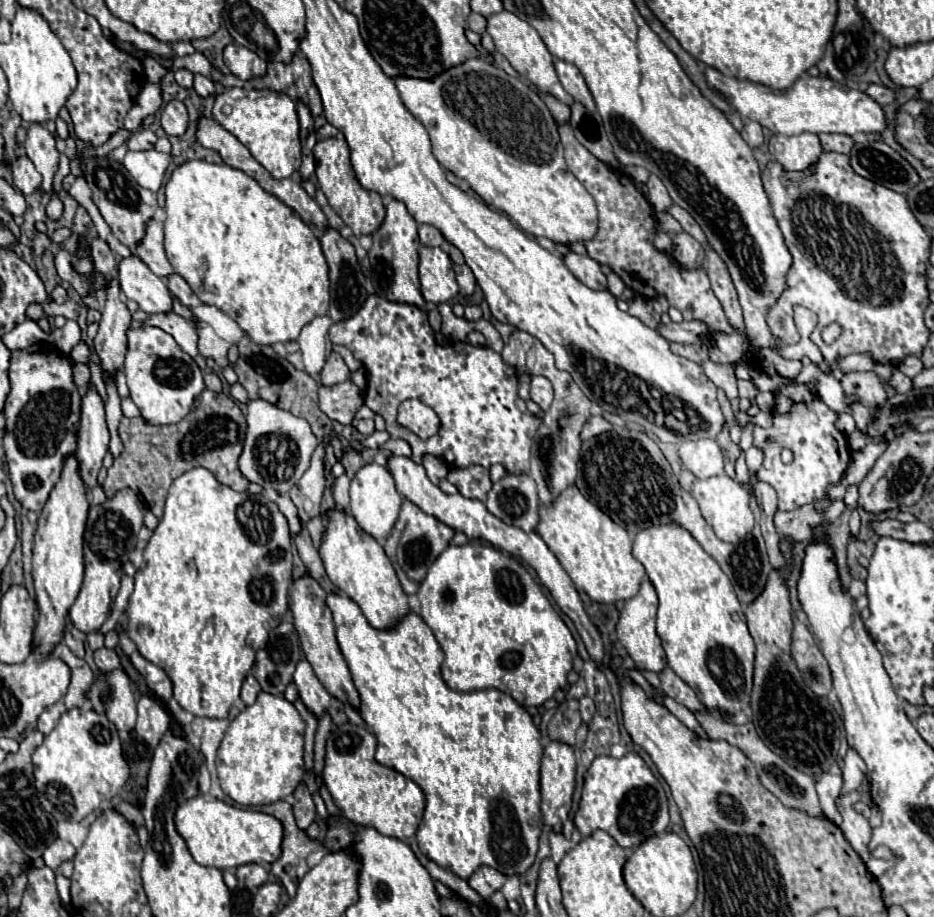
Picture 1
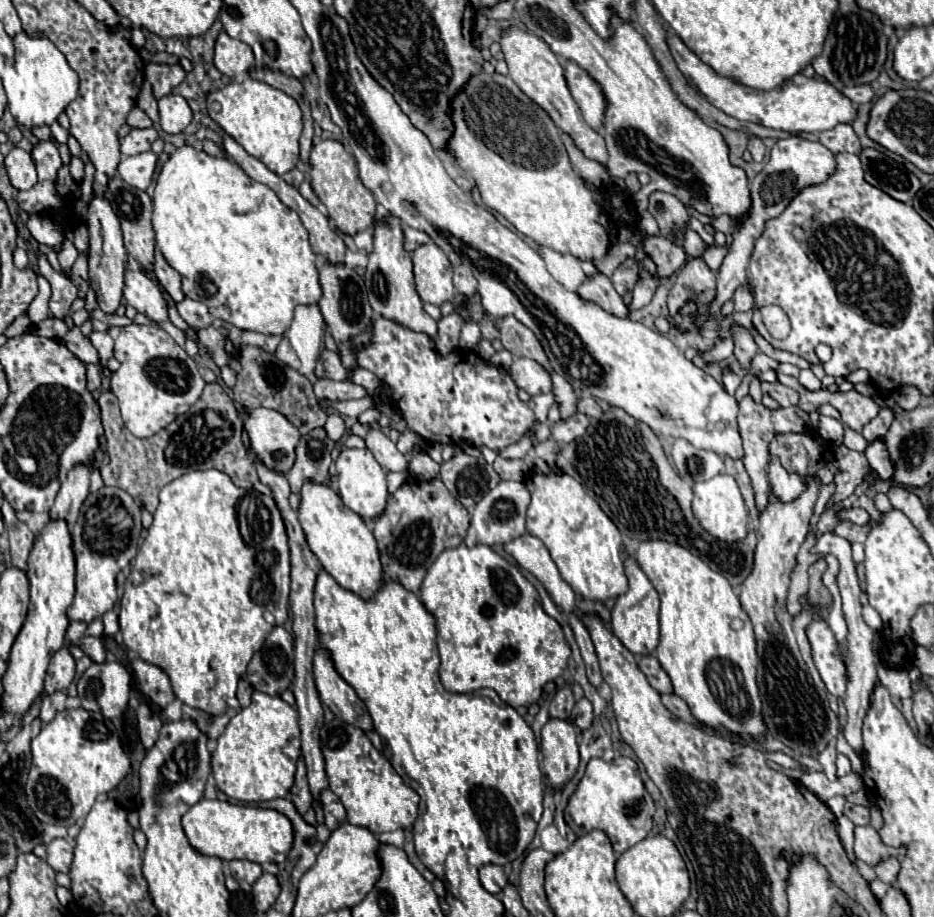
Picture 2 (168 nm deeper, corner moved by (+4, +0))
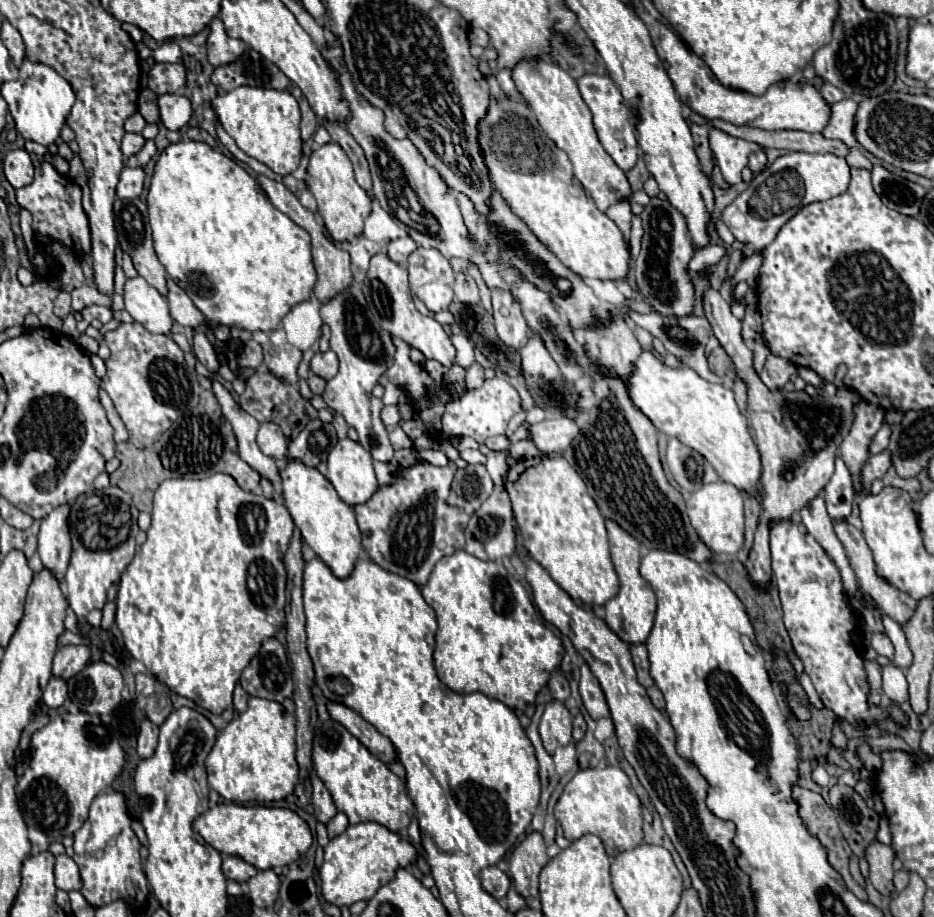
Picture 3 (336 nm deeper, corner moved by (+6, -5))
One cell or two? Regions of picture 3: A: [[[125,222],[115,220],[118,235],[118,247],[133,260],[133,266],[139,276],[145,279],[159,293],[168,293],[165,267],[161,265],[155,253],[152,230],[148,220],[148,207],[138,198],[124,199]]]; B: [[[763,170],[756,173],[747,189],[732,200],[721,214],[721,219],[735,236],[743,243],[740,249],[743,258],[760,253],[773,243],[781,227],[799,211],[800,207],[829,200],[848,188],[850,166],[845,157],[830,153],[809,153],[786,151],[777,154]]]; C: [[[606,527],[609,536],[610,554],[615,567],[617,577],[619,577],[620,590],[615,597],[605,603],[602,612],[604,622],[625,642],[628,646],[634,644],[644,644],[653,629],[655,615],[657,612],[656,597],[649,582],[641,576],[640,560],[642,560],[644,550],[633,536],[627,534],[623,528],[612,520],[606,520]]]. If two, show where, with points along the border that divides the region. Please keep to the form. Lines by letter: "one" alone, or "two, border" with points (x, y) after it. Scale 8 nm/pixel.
A: one
B: one
C: one

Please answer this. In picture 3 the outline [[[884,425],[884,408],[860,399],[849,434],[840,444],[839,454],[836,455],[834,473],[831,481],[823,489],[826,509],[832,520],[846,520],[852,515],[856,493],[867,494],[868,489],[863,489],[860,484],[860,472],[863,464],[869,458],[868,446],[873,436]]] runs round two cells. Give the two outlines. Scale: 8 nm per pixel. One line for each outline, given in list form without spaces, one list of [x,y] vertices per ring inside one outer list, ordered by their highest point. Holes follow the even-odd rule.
[[[860,399],[849,434],[840,444],[839,455],[853,477],[853,485],[857,493],[867,494],[860,484],[860,472],[869,458],[868,446],[873,436],[884,425],[884,408]]]
[[[839,454],[836,455],[831,481],[823,489],[826,509],[832,520],[846,520],[852,515],[857,491],[853,477]]]

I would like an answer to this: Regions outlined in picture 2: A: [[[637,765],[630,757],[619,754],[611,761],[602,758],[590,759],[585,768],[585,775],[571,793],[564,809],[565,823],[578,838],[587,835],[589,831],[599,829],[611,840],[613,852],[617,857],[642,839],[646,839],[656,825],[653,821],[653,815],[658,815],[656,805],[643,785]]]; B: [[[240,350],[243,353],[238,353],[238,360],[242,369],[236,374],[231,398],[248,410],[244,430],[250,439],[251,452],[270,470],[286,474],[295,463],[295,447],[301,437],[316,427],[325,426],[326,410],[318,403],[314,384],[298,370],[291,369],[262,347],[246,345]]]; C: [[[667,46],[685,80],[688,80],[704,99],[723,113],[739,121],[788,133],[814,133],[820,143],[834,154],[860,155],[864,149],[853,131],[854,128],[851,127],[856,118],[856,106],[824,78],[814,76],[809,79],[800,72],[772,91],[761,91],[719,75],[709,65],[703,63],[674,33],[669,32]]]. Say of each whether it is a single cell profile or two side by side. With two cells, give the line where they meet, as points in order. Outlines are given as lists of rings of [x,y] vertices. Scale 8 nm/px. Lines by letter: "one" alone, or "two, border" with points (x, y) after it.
A: one
B: two, border (248, 410), (258, 406), (272, 408), (280, 412), (296, 428), (301, 436)
C: two, border (850, 124), (848, 122), (838, 122), (830, 129), (821, 130), (816, 134)

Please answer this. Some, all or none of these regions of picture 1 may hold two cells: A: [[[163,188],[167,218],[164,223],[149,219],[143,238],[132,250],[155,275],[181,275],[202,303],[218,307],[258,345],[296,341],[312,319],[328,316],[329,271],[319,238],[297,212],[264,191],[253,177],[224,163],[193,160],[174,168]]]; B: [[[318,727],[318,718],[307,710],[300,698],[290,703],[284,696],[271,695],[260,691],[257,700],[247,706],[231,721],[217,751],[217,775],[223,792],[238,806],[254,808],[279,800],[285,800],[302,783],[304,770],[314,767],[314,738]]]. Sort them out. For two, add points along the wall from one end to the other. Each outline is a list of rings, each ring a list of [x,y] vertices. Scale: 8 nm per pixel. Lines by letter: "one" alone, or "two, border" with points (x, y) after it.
A: two, border (164, 223), (163, 247), (165, 256), (174, 272)
B: two, border (293, 703), (294, 708), (305, 724), (303, 736), (304, 769)

